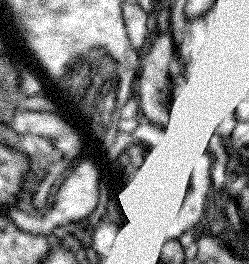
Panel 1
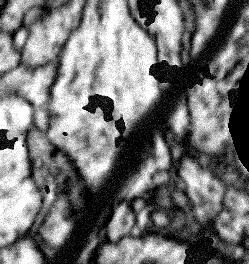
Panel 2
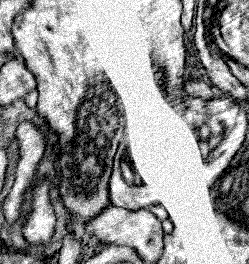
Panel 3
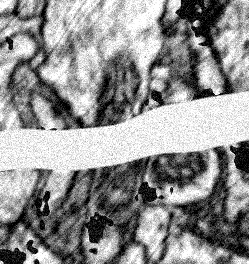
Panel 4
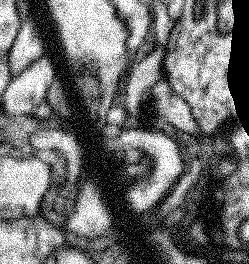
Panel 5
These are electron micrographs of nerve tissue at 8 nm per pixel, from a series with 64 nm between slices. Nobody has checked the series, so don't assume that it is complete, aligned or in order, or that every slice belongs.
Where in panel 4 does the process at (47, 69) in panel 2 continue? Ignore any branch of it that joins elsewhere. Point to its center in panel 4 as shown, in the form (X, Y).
(2, 28)

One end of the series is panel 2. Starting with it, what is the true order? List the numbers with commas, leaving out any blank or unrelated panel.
2, 4, 3, 5, 1

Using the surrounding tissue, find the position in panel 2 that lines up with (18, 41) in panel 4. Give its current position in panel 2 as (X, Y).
(18, 102)

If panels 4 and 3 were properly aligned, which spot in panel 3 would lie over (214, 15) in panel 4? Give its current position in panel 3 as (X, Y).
(213, 23)

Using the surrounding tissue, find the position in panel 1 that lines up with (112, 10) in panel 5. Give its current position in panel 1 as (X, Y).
(123, 13)

